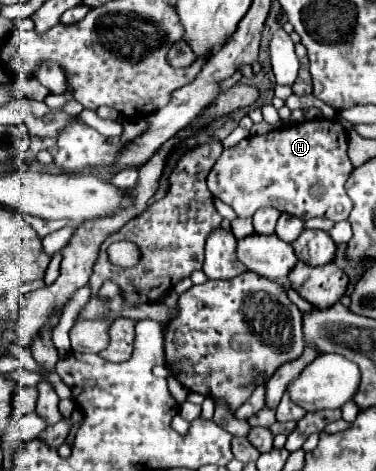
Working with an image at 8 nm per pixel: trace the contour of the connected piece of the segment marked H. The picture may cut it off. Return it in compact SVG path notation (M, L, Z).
M320 117L304 123L286 125L266 135L250 135L238 145L224 149L224 153L208 175L208 189L214 197L230 205L238 217L252 217L260 207L274 207L282 213L286 211L300 219L328 217L332 221L344 221L352 211L352 201L344 189L344 183L350 177L352 169L354 167L348 159L346 129L338 121Z

